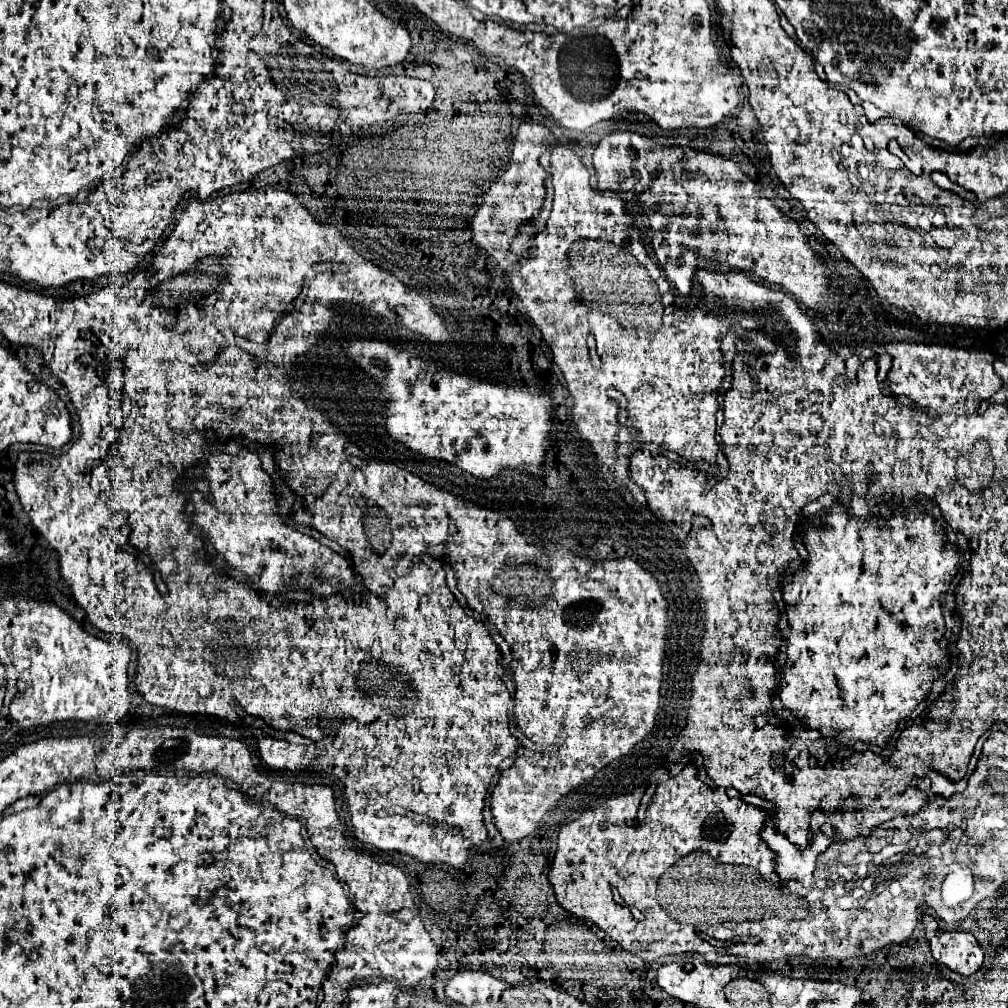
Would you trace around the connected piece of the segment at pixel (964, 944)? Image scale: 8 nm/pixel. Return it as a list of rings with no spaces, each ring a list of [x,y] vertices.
[[[924,917],[922,921],[926,925],[926,935],[936,961],[960,975],[972,975],[982,967],[984,951],[972,933],[940,931],[932,917]]]

